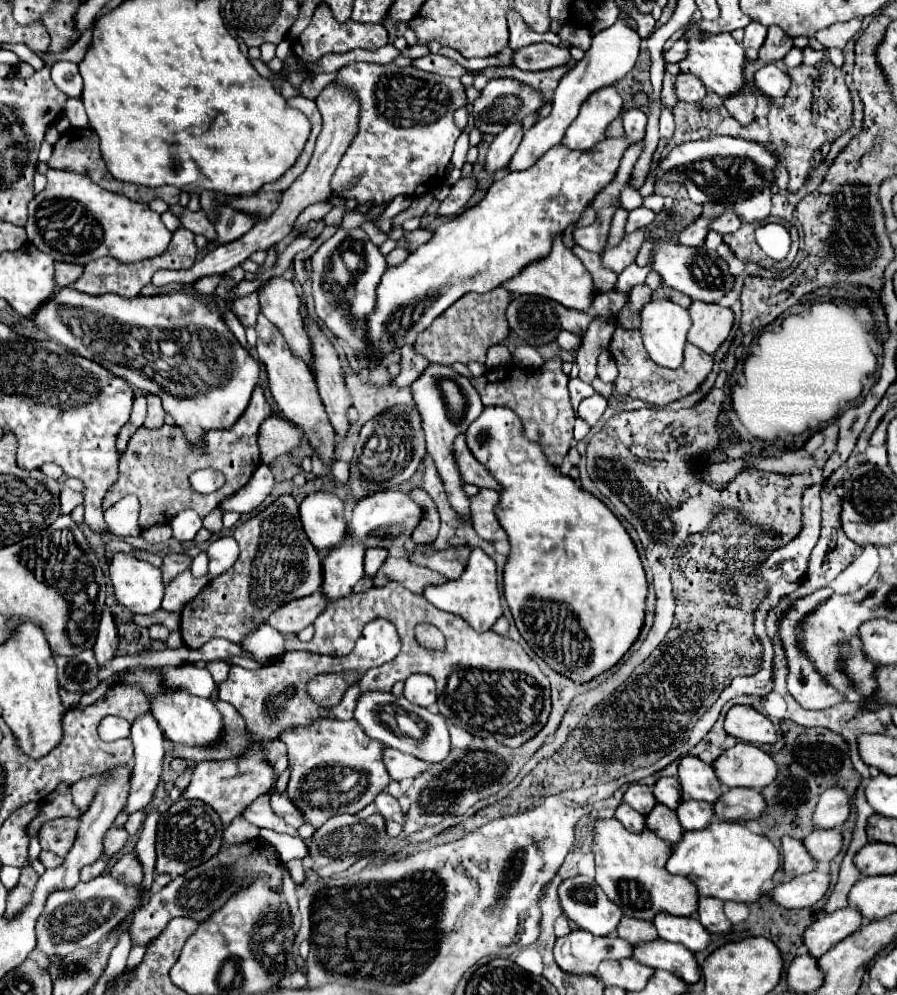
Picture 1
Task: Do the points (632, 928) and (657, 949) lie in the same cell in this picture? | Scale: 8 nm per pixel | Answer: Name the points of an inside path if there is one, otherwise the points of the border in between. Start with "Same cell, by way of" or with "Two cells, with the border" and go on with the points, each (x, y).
Two cells, with the border (634, 946), (638, 945), (640, 942), (652, 941), (654, 938), (657, 938), (658, 936)

